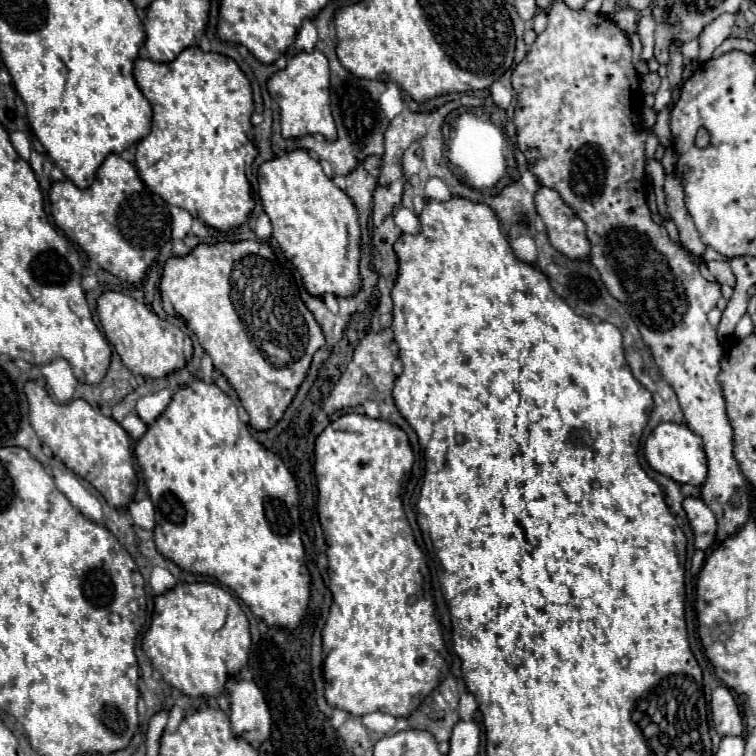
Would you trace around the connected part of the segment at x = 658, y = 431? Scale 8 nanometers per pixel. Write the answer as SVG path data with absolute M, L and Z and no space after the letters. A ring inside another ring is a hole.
M672 422L658 424L644 444L644 454L648 464L656 472L672 478L678 484L702 486L706 480L706 454L704 454L702 440L700 436L690 432L686 424L672 424Z

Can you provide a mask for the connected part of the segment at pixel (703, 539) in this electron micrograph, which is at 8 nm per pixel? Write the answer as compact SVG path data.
M684 498L684 512L688 516L690 528L694 532L694 548L706 550L714 542L716 534L716 518L714 512L700 498Z

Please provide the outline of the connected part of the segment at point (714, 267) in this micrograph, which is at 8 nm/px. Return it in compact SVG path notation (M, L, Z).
M712 260L712 262L708 262L708 270L716 278L716 282L720 282L720 284L732 286L736 282L736 278L734 278L734 274L730 270L730 262L726 262L726 260L720 260L720 262Z

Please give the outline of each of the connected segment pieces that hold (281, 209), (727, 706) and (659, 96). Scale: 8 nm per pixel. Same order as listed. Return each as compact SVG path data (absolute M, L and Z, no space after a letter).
M294 148L260 164L258 194L272 222L272 238L296 266L306 290L314 296L332 292L352 296L360 288L360 228L352 200L322 170L308 150Z
M720 686L712 692L712 720L714 728L720 736L740 736L744 726L740 718L740 710L726 686Z
M662 78L662 84L660 84L660 90L656 92L656 104L654 104L654 110L660 112L666 104L670 102L670 84L666 78Z

